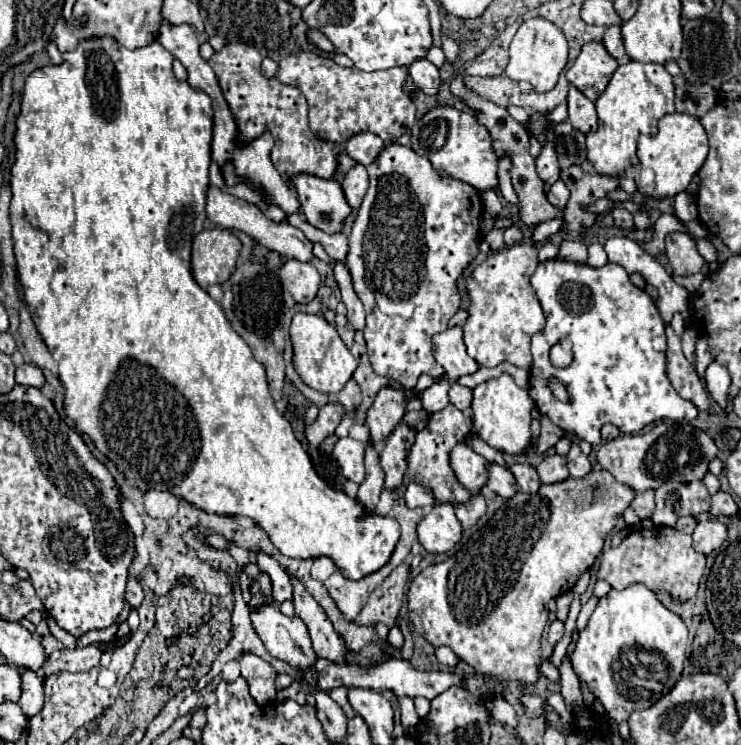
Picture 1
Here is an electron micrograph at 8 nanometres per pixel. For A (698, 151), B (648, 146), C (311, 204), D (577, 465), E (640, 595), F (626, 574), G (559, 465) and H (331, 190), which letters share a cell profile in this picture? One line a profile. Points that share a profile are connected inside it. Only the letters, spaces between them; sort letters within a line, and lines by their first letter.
A B
C H
D
E
F
G

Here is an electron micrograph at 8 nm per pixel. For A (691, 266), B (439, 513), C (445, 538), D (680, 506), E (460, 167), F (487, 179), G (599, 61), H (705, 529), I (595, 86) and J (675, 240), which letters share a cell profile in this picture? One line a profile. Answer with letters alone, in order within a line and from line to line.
A J
B C
D
E F
G I
H

